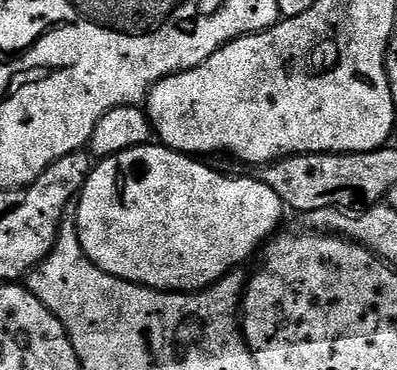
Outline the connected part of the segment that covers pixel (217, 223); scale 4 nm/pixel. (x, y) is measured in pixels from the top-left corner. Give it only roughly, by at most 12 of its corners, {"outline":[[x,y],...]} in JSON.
{"outline":[[145,145],[76,199],[86,256],[179,293],[279,230],[261,178]]}

